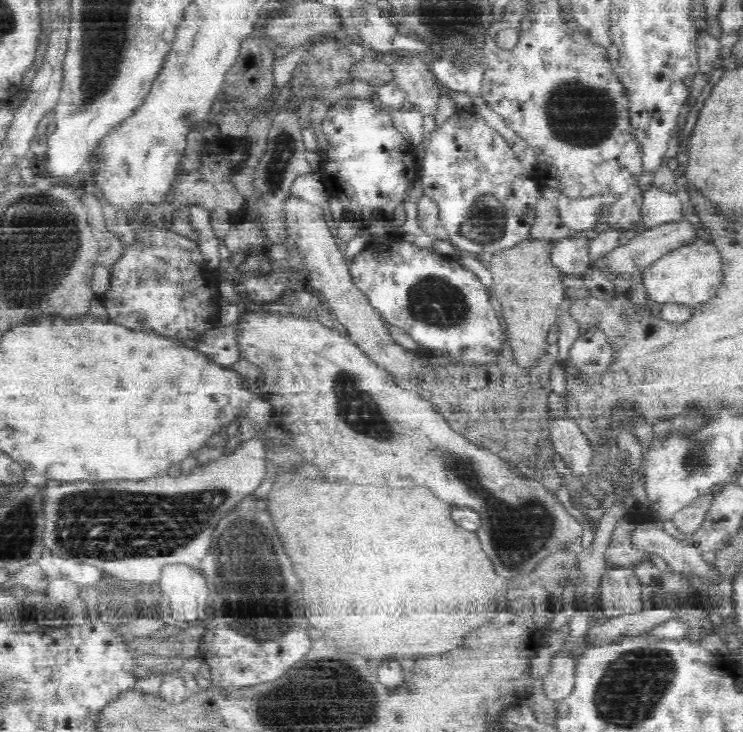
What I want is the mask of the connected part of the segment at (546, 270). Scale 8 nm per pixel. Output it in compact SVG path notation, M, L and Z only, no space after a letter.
M530 238L515 247L496 251L487 265L495 295L502 307L500 316L505 327L506 344L512 351L514 363L526 373L530 373L540 359L548 356L550 326L556 323L566 300L563 273L550 262L552 246L553 243Z

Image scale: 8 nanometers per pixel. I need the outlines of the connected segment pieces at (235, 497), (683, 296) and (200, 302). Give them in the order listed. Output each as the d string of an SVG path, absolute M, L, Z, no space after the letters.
M247 440L238 444L235 450L232 452L226 452L216 460L212 462L206 462L202 466L196 466L192 472L188 474L180 474L178 478L172 478L172 476L152 476L148 480L108 480L108 482L88 482L88 480L78 480L74 482L66 482L64 480L50 480L46 481L44 486L44 498L42 498L42 515L44 515L44 528L42 528L42 542L46 550L53 552L54 554L66 556L70 558L82 558L82 560L92 560L92 558L100 558L100 566L108 572L120 578L126 580L139 580L140 582L156 582L160 578L160 570L164 568L166 564L182 562L189 564L190 566L199 566L200 560L204 558L204 555L208 552L208 546L210 544L210 538L218 520L234 508L234 504L238 504L246 494L254 492L260 483L263 481L266 475L271 471L270 464L266 459L265 446L262 441Z
M696 239L650 262L640 272L640 278L650 301L658 304L682 304L693 310L717 294L722 281L721 268L720 255L715 245Z
M150 225L141 226L139 243L127 246L127 251L115 264L111 290L103 296L104 306L112 321L128 328L156 331L169 336L177 342L197 340L205 332L214 329L216 324L216 298L218 291L211 271L205 265L198 243L169 230L168 226L160 229Z

